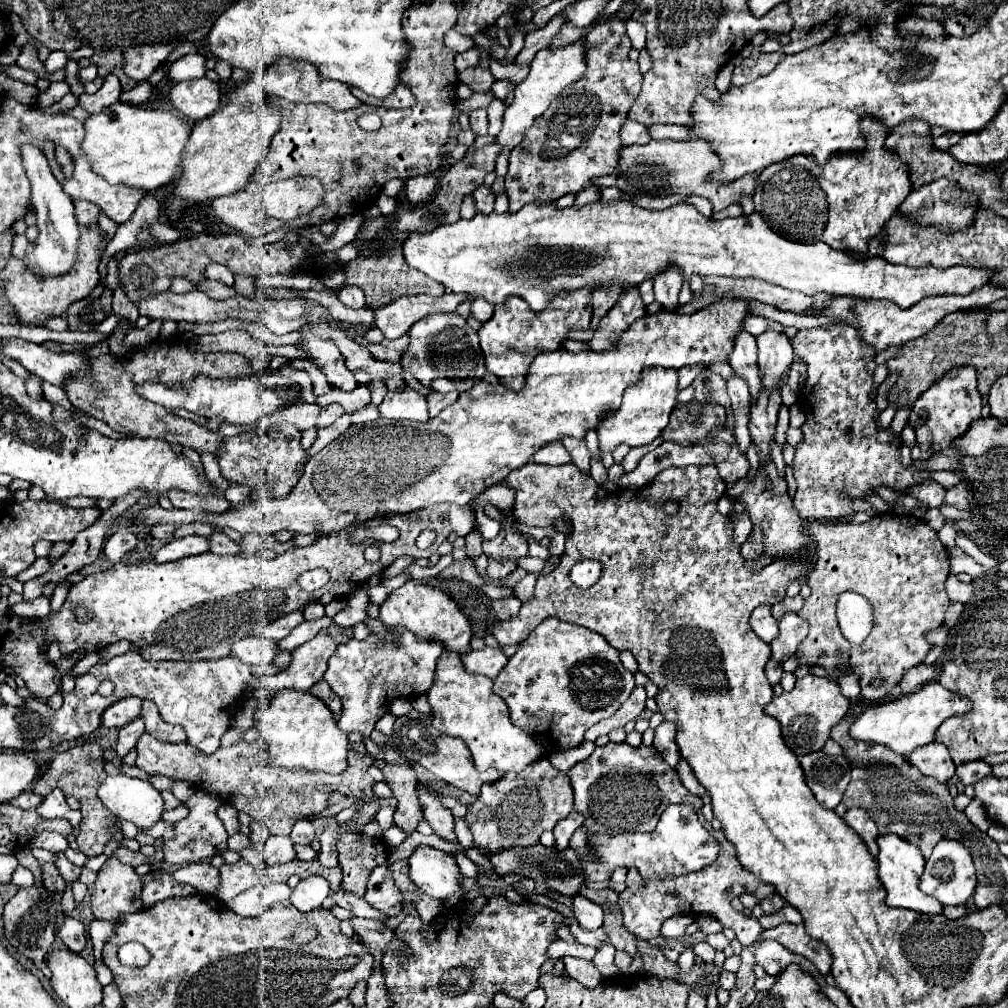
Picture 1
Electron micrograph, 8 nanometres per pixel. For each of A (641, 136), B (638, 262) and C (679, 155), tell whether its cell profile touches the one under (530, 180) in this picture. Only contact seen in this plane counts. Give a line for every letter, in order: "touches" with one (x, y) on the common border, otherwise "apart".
A: touches (619, 133)
B: touches (529, 203)
C: touches (612, 170)

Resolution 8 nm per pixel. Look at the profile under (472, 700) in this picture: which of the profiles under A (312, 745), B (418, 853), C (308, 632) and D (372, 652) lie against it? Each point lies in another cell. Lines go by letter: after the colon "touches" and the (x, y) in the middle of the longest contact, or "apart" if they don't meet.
A: apart
B: apart
C: apart
D: touches (434, 672)

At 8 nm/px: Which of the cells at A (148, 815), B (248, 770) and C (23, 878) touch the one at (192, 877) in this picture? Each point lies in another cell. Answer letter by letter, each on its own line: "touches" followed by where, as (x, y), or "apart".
A: apart
B: apart
C: apart

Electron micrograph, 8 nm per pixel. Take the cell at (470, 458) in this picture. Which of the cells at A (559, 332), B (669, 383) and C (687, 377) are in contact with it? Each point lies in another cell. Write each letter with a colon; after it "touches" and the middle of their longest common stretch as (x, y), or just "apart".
A: touches (527, 371)
B: touches (630, 386)
C: touches (691, 365)

